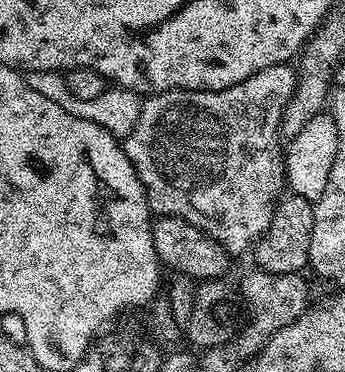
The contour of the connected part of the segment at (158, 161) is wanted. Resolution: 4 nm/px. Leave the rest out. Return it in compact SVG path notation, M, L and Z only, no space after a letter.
M293 64L277 65L276 67L264 67L256 75L244 79L244 83L229 85L224 91L196 91L195 89L169 89L163 93L151 93L142 101L142 110L138 116L136 127L124 139L124 148L132 167L138 176L138 182L142 184L142 190L146 192L146 198L151 210L155 214L167 217L179 217L204 231L212 239L219 241L227 253L237 255L246 248L253 246L258 238L266 232L270 220L274 214L274 206L278 204L284 193L286 179L286 163L284 160L284 141L282 138L282 116L288 107L288 99L298 86L298 74Z

